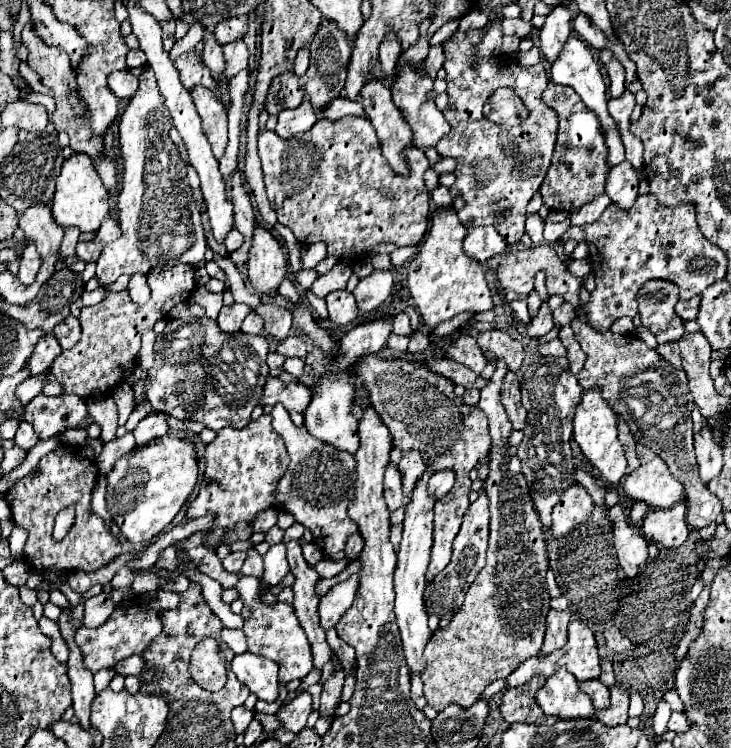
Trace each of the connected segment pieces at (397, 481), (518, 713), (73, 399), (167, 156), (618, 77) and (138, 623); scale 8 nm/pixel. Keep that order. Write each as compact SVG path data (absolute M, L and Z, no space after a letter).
M389 464L387 466L387 472L385 472L385 500L387 500L389 510L403 508L411 500L409 496L403 496L401 474L399 474L399 470L397 470L395 464Z
M533 676L527 684L507 688L501 698L501 716L509 724L513 722L529 722L529 724L555 724L555 716L545 716L545 712L535 702L535 694L545 684L545 676Z
M37 396L27 406L23 406L21 420L33 424L41 440L47 440L61 430L77 428L79 422L87 416L87 406L79 396Z
M145 66L145 72L139 76L141 84L135 96L131 98L129 106L125 108L119 124L119 142L121 142L121 192L119 192L119 224L121 224L121 238L109 242L101 258L97 262L97 280L101 288L107 288L113 284L121 274L147 274L153 268L163 268L169 266L173 260L179 260L187 252L187 262L197 264L203 260L207 242L203 236L201 228L201 214L193 198L193 190L187 180L187 168L183 166L177 146L169 138L169 130L173 128L171 124L171 114L167 112L167 106L163 102L163 96L159 94L157 82L149 66Z
M601 50L599 54L599 60L605 64L605 70L609 74L609 80L611 80L611 96L621 96L625 92L625 70L623 70L623 64L613 56L611 50Z
M133 600L133 602L125 602L125 604L117 606L115 612L111 614L111 620L107 620L107 624L99 626L99 628L85 628L85 626L79 628L79 634L75 634L75 642L79 644L79 648L83 652L83 664L91 672L99 672L101 668L115 666L123 658L145 652L149 642L155 636L159 636L161 628L163 628L163 624L159 620L159 612L143 610L137 604L137 600Z

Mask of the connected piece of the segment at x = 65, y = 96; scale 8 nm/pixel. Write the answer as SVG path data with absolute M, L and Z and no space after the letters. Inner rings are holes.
M27 22L21 33L21 40L25 42L25 46L29 48L29 66L41 76L41 82L49 88L55 90L55 102L57 102L57 110L55 114L51 114L51 122L55 124L57 132L67 132L69 138L71 138L71 148L75 152L85 152L93 158L99 158L99 156L105 156L103 152L103 138L95 136L91 126L85 126L85 108L83 108L83 102L79 100L79 88L77 88L77 76L71 68L71 60L67 56L65 50L61 50L59 46L47 46L35 32L33 24Z

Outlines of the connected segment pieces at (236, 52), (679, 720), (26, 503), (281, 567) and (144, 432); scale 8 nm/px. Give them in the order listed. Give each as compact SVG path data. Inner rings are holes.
M235 40L227 46L223 46L223 54L225 54L225 62L227 62L227 70L225 70L227 78L233 78L239 70L247 68L249 50L243 40Z
M673 712L667 724L667 730L671 732L685 732L689 728L687 716L684 712Z
M65 450L65 454L49 452L37 468L41 470L39 476L25 476L21 478L7 496L13 496L11 512L17 526L23 526L29 532L27 544L25 544L25 558L37 572L47 570L85 570L95 572L103 566L107 566L111 560L121 556L121 538L113 536L107 528L105 520L99 518L91 510L91 494L97 482L97 464L93 460L83 460L79 454L73 454L77 450ZM75 506L75 526L73 530L61 540L55 542L51 538L53 534L53 520L55 516L67 508Z
M285 544L271 546L269 552L263 556L263 560L265 560L265 574L263 574L259 596L263 596L271 586L279 584L289 574L289 564L285 558Z
M153 412L153 414L145 416L133 430L133 434L137 438L137 446L145 446L155 438L165 436L167 432L169 432L169 424L167 424L167 416L163 412Z

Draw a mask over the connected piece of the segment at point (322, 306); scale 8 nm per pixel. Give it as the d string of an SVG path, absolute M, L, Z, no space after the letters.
M310 289L307 290L306 293L307 301L311 304L311 306L315 309L320 318L326 319L328 318L327 306L324 299L317 298Z

